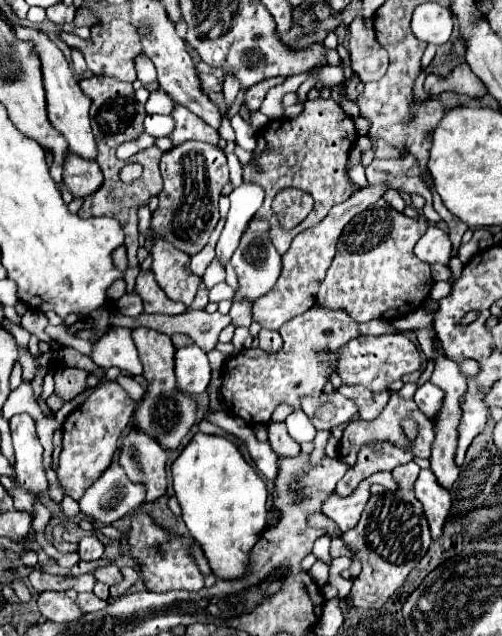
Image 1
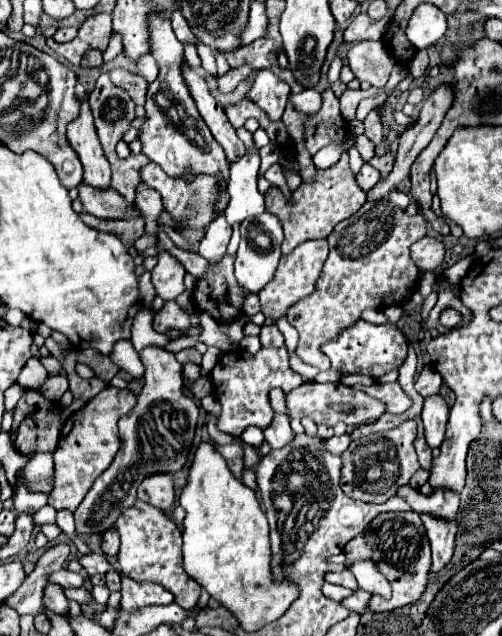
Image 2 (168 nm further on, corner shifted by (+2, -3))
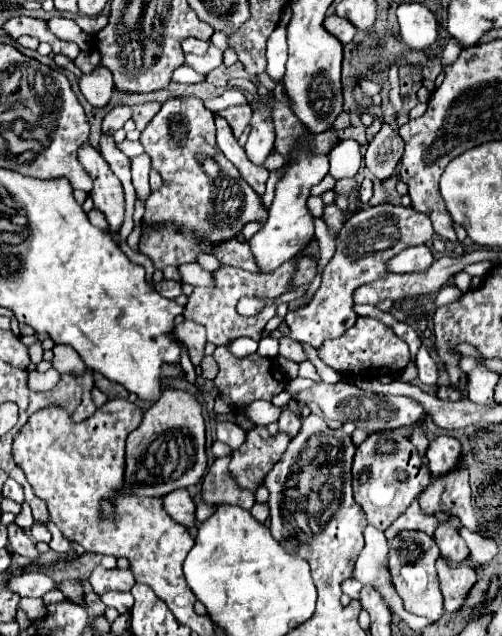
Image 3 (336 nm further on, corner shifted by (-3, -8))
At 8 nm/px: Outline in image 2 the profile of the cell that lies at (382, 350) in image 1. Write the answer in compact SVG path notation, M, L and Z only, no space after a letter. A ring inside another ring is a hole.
M359 319L353 327L339 333L337 339L325 343L321 351L331 359L331 367L339 373L361 373L369 377L383 375L391 369L399 369L407 357L407 341L393 323L373 325Z

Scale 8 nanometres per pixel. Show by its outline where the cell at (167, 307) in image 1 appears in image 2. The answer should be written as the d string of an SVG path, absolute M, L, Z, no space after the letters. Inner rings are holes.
M167 301L165 307L161 311L157 311L157 315L153 319L153 329L157 333L169 333L171 329L185 333L189 327L191 327L189 315L175 301Z

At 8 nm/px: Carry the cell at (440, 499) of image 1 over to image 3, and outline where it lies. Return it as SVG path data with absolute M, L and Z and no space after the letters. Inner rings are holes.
M440 556L436 562L436 570L440 578L440 590L444 594L444 608L448 612L456 612L462 606L468 590L476 582L476 572L470 566L470 558L458 564L450 564Z

